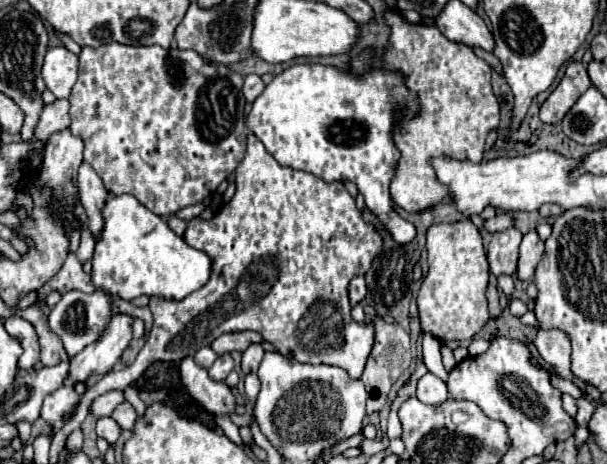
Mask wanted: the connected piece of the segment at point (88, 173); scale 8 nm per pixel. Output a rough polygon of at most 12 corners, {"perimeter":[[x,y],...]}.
{"perimeter":[[85,160],[79,166],[79,198],[89,228],[97,236],[103,226],[99,210],[109,192]]}

